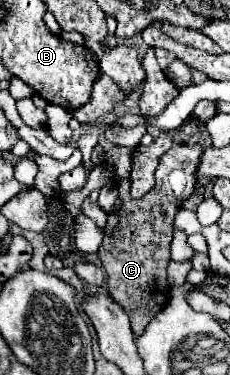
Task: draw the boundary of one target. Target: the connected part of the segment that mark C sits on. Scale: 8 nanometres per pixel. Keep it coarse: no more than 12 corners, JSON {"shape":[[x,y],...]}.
{"shape":[[199,144],[163,154],[155,186],[107,218],[99,260],[135,336],[169,300],[169,244]]}

